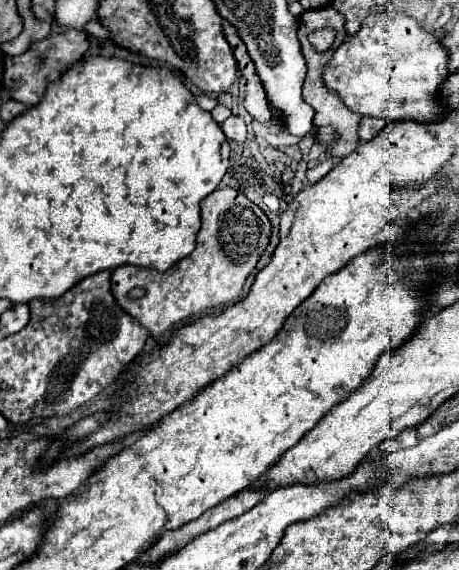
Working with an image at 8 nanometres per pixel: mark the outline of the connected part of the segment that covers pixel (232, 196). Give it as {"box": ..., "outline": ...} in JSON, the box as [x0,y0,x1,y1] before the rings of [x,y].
{"box":[111,186,271,340],"outline":[[[227,186],[217,188],[207,198],[201,200],[201,230],[197,232],[197,248],[163,274],[153,268],[139,268],[139,266],[115,268],[111,274],[111,294],[131,318],[135,318],[143,328],[147,328],[149,338],[155,340],[157,336],[163,336],[167,330],[183,326],[185,320],[191,318],[193,314],[213,312],[227,304],[237,302],[241,298],[243,284],[249,272],[257,266],[261,254],[269,246],[269,238],[271,238],[271,222],[257,204],[253,204],[249,198],[245,198],[241,192],[233,188]]]}

